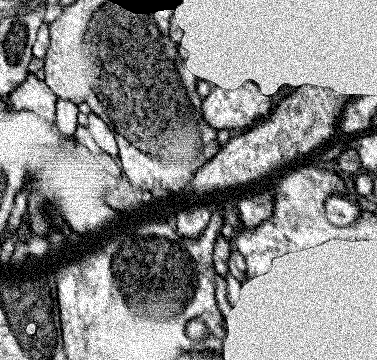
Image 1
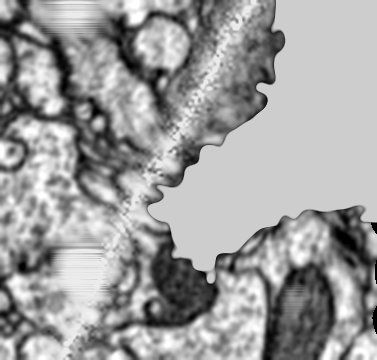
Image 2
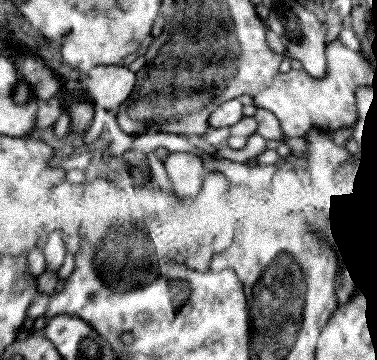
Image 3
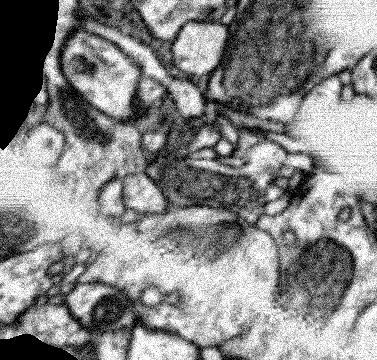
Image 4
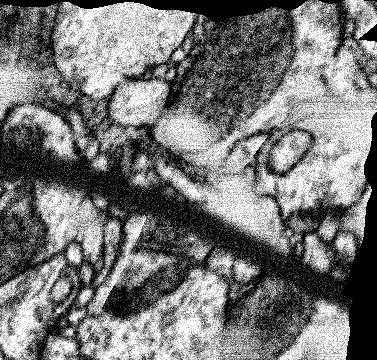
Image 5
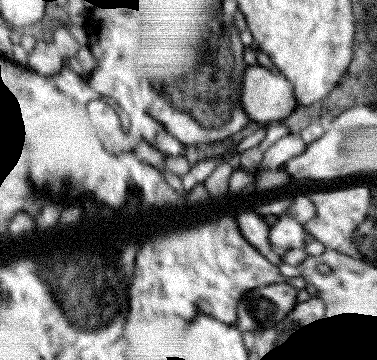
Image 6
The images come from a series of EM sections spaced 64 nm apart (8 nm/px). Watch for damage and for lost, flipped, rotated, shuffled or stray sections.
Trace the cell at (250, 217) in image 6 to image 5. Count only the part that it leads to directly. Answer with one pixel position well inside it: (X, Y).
(111, 234)

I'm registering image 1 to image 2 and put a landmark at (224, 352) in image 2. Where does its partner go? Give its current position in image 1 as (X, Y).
(97, 331)

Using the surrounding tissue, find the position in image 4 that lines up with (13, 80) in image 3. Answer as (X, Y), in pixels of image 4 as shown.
(112, 64)

